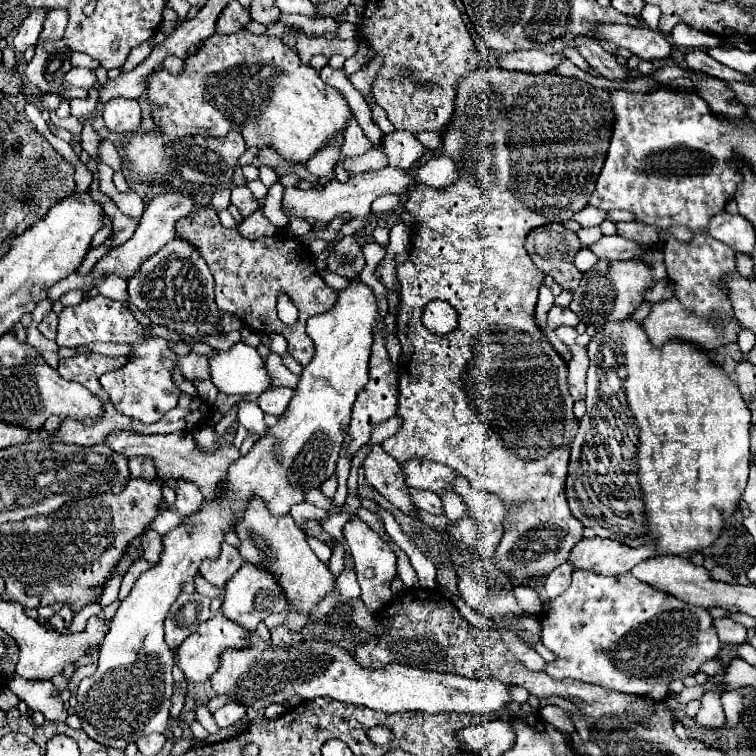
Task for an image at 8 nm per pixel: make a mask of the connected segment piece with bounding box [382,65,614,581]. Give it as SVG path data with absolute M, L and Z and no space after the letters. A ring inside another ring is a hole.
M486 65L478 67L474 71L466 71L462 79L458 81L456 89L456 99L454 99L454 115L450 119L450 125L442 131L442 149L434 151L434 157L446 155L450 157L456 167L458 167L458 179L452 183L452 187L446 189L434 189L428 185L416 183L408 193L404 207L406 211L414 217L414 235L412 235L412 247L408 249L408 259L404 263L396 265L396 275L398 275L398 295L400 295L400 307L398 307L398 319L396 319L396 335L402 345L402 355L398 361L398 373L400 373L400 383L398 383L398 411L396 415L402 419L402 427L398 429L396 435L390 439L382 441L382 447L388 455L392 455L398 463L404 463L408 459L428 459L436 461L442 465L452 467L458 475L466 477L474 489L480 491L492 491L498 497L502 497L508 503L520 503L514 505L514 509L508 513L504 519L504 537L500 541L490 560L494 561L496 567L508 569L516 579L520 581L530 581L530 579L540 579L548 575L552 569L568 561L568 553L572 547L582 539L584 525L568 511L568 501L564 495L564 483L568 475L568 451L572 447L572 441L578 431L578 421L572 413L572 397L566 387L566 361L556 355L554 347L546 341L544 333L534 321L534 307L538 299L538 289L544 281L544 273L532 263L524 243L528 231L542 227L542 223L564 223L570 221L576 211L584 209L590 201L590 195L596 187L596 179L600 175L600 169L604 165L606 153L608 153L608 143L612 137L612 105L608 99L610 91L594 87L582 79L576 77L566 77L566 75L556 75L556 73L518 73L518 71L506 71L498 65ZM432 299L442 299L450 303L456 313L458 313L458 327L446 335L434 335L430 333L420 317L424 313L424 307Z

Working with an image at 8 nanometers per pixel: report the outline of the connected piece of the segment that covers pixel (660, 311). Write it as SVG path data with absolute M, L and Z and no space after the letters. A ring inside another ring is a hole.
M676 297L668 299L668 301L654 303L650 315L642 321L642 325L644 325L648 337L654 345L662 345L668 339L684 339L684 341L702 345L706 351L718 349L718 347L728 345L728 343L736 343L738 333L742 331L742 325L736 319L732 319L732 323L728 323L728 327L724 327L724 331L716 331L716 327L712 327L710 323L704 323L704 319L696 319L696 315L688 315L688 311L684 311L680 307L680 301Z

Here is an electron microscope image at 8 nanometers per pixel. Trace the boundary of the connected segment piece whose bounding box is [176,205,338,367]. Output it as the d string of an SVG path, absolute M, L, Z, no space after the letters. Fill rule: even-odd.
M212 205L200 207L194 215L176 221L176 239L184 239L204 257L214 275L214 299L222 315L230 313L258 333L280 333L288 341L288 353L306 367L314 355L314 343L306 335L306 319L330 311L336 305L338 291L330 289L316 273L308 247L282 233L260 239L244 239L236 229L226 229ZM278 291L286 293L298 309L294 327L282 325L276 313Z

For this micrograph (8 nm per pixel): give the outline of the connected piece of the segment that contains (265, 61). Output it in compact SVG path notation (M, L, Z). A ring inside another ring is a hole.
M242 29L242 31L234 33L234 35L212 35L212 37L208 37L208 39L202 43L202 47L200 47L192 57L188 57L188 61L184 63L182 73L178 73L178 75L172 75L172 73L170 73L168 69L164 69L164 67L162 67L162 69L156 69L156 71L152 73L150 81L148 81L148 101L150 101L150 107L152 107L152 121L154 121L156 127L154 127L152 131L146 131L146 133L144 133L144 131L134 131L132 135L124 135L124 137L122 137L122 157L124 157L124 163L128 165L128 169L130 169L130 173L132 173L132 181L144 183L144 185L170 185L170 189L174 189L174 191L186 191L188 195L196 195L202 185L200 185L200 183L188 183L188 181L180 175L180 169L178 169L178 165L176 165L174 155L168 155L168 153L166 153L166 147L178 143L178 139L194 137L194 135L202 135L202 137L222 137L222 135L226 135L228 131L238 131L238 133L242 133L242 137L244 137L244 141L246 141L248 147L274 147L286 161L306 163L314 153L318 153L324 145L328 145L338 133L342 133L342 131L348 127L348 121L350 121L350 117L352 117L352 109L350 109L346 97L344 97L340 91L336 91L334 87L326 85L326 83L320 79L320 71L316 71L314 67L302 63L300 57L298 57L298 53L296 53L292 47L288 47L286 43L282 43L278 37L254 35L254 33L246 31L246 29Z

